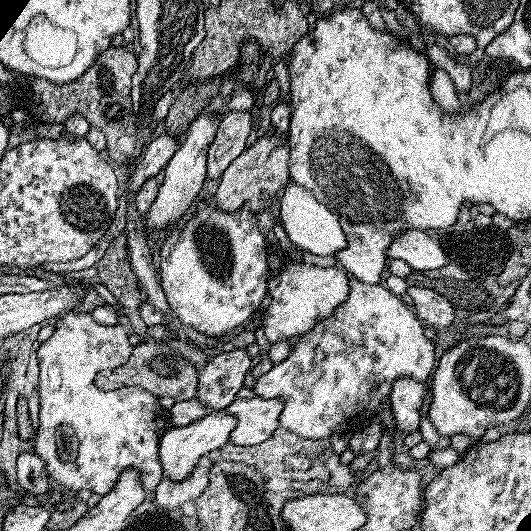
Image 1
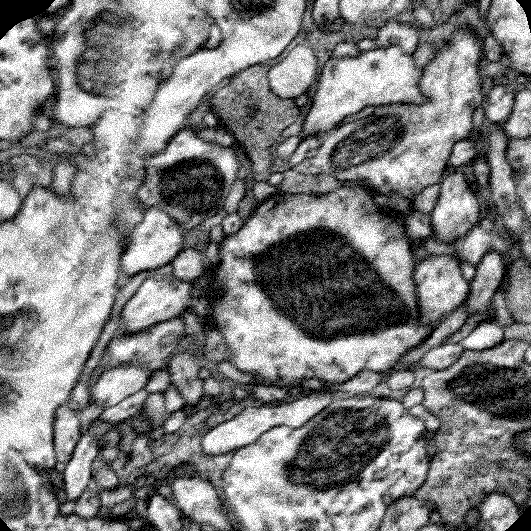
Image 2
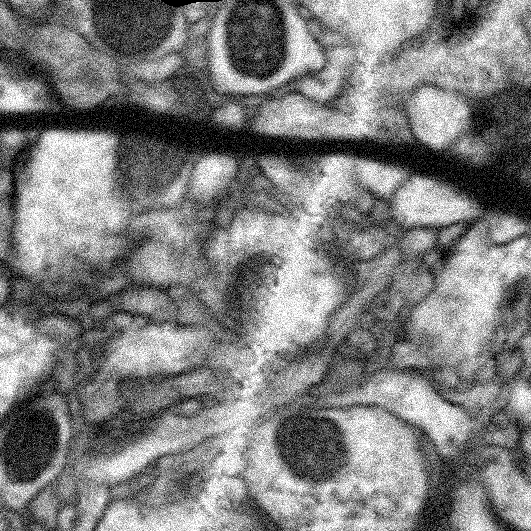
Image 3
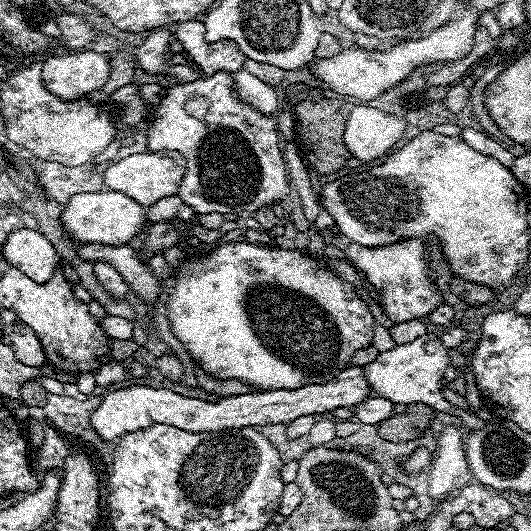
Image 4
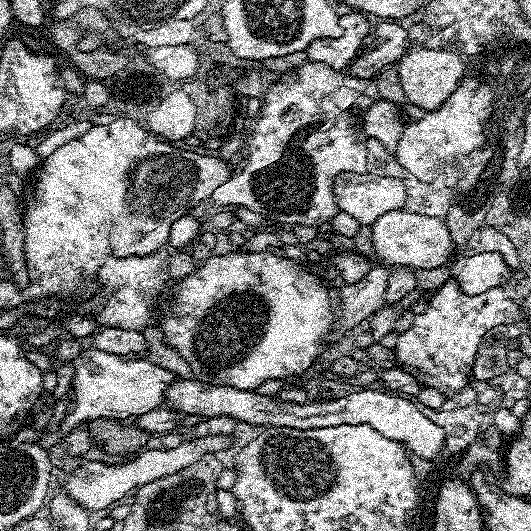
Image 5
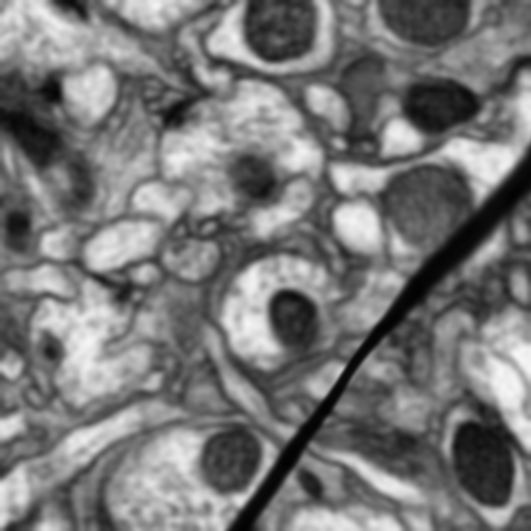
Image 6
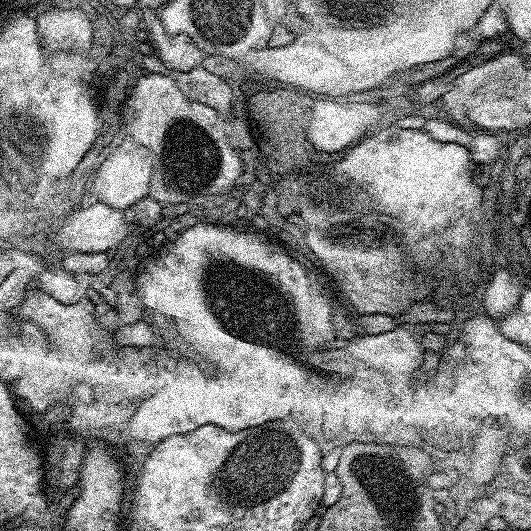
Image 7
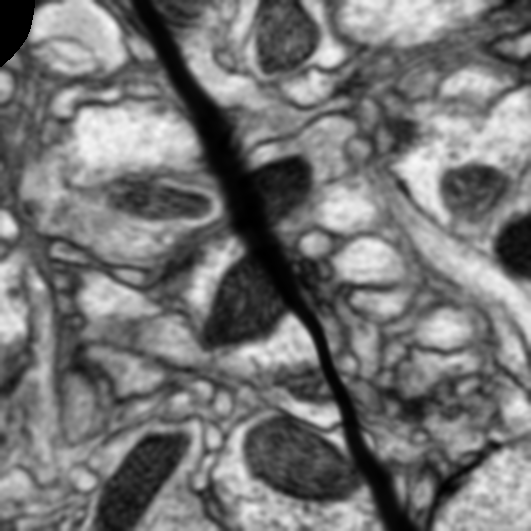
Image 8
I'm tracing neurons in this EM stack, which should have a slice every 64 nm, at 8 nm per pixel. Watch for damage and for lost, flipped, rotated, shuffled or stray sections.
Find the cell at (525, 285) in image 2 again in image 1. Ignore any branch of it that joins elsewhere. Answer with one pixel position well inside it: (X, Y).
(187, 106)

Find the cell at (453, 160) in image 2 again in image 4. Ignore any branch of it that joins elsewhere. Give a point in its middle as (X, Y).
(442, 315)

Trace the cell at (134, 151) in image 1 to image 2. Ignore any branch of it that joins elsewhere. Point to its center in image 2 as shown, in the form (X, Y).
(491, 399)

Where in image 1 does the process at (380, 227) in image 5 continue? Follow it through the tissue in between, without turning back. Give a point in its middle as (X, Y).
(183, 446)

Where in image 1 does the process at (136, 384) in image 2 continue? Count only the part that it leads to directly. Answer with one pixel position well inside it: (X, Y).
(101, 521)

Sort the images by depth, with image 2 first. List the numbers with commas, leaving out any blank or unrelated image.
2, 8, 7, 4, 5, 3, 6, 1

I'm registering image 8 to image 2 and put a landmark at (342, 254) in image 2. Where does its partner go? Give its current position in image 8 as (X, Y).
(234, 278)

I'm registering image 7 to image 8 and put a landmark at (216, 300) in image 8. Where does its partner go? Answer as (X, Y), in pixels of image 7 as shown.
(300, 327)

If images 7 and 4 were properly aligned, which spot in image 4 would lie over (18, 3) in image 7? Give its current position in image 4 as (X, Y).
(24, 47)

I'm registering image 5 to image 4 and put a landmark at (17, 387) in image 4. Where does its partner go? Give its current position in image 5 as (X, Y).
(504, 397)

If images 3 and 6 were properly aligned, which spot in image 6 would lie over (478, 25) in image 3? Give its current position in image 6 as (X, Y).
(50, 3)

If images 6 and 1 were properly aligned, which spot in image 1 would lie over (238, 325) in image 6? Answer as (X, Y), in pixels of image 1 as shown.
(187, 303)

